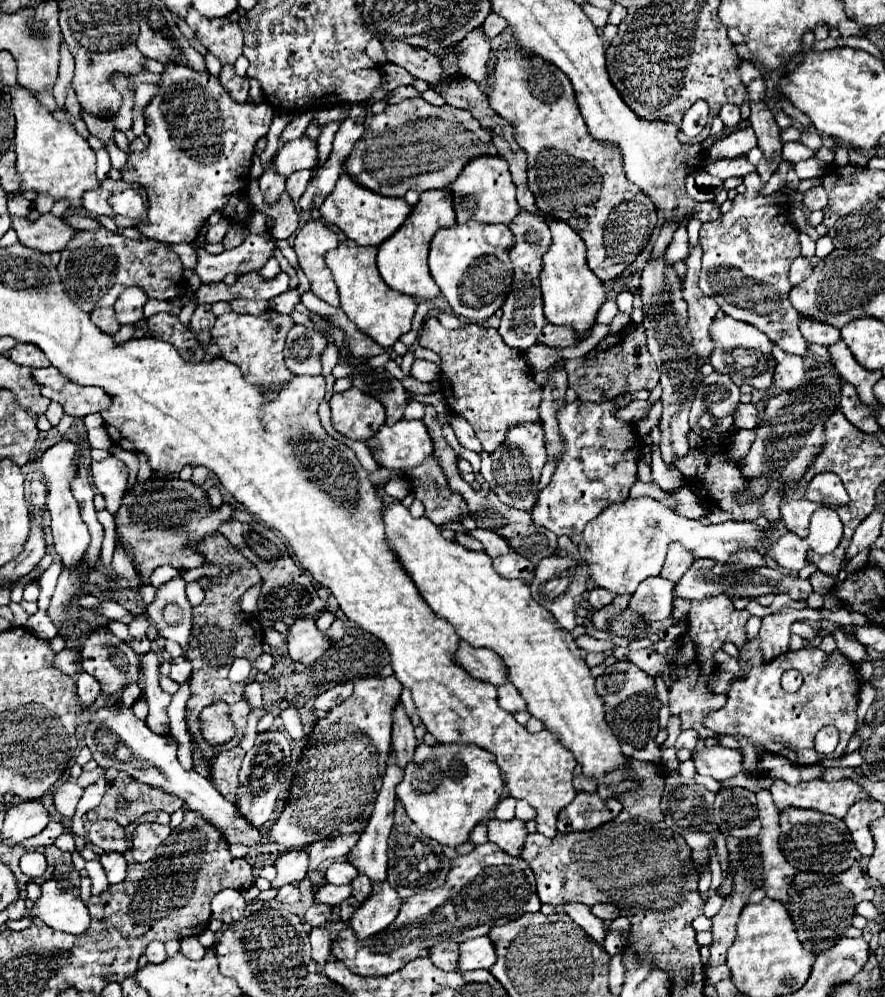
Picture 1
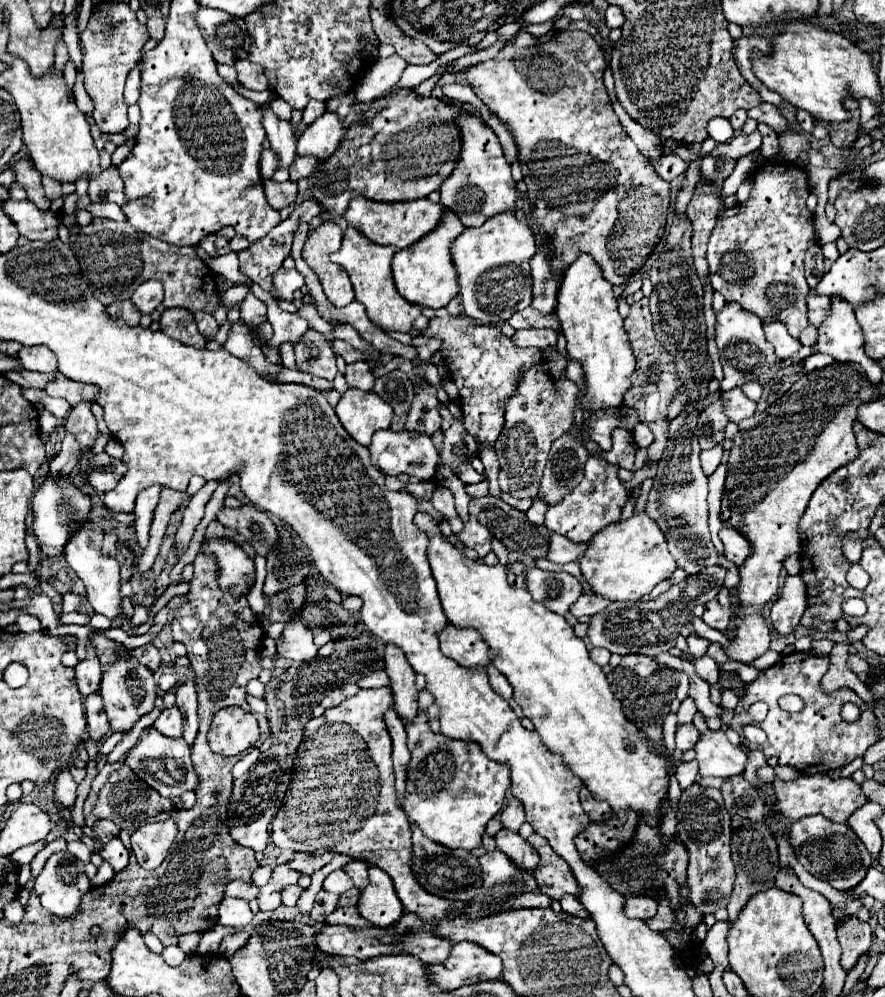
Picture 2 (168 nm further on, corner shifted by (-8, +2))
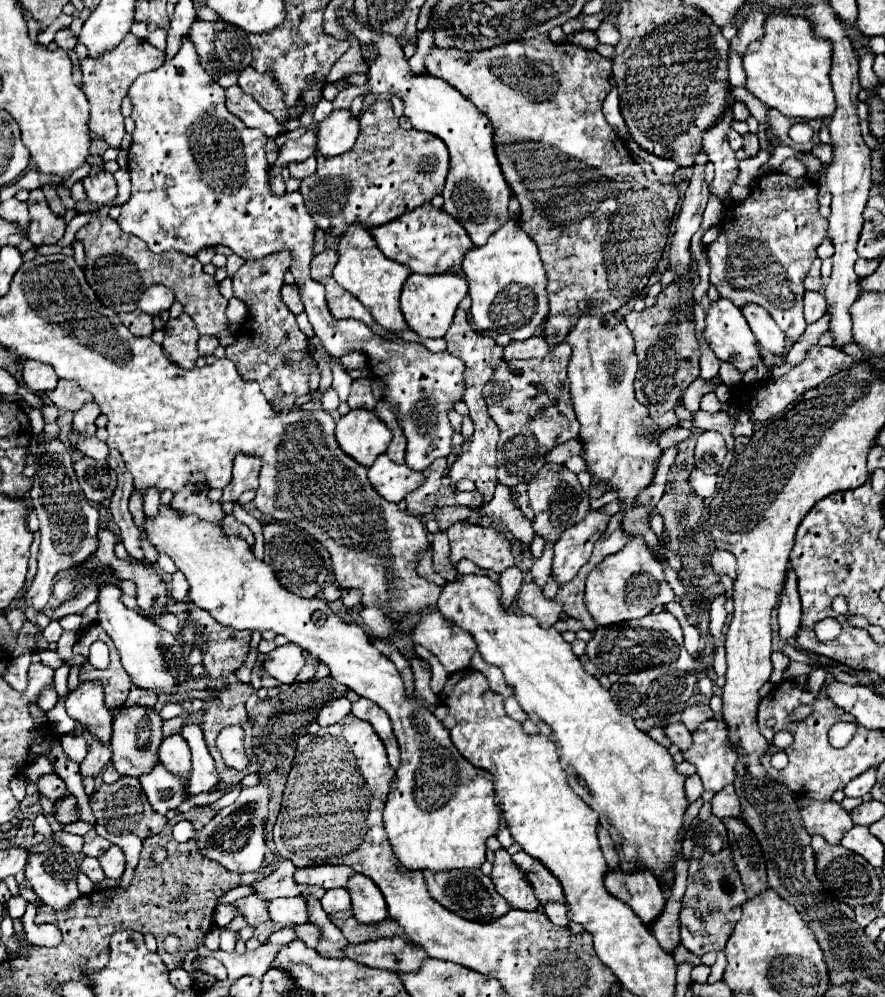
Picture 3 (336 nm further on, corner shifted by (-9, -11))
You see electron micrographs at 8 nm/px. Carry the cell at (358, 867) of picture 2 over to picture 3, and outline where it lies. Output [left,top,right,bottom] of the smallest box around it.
[294,866,356,890]

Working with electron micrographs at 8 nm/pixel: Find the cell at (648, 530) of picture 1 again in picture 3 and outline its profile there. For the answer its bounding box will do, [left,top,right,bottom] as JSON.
[586,536,674,626]

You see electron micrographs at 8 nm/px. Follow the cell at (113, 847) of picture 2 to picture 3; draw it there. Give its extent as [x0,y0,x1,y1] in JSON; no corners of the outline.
[100,846,126,880]

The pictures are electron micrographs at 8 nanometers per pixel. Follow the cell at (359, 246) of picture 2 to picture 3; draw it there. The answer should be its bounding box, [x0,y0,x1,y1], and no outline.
[334,224,412,332]

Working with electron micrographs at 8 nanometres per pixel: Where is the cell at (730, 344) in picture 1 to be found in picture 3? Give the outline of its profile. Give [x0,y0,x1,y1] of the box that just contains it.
[704,300,764,372]

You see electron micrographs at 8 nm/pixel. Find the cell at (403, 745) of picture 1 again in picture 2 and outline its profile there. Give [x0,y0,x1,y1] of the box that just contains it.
[385,643,417,721]

